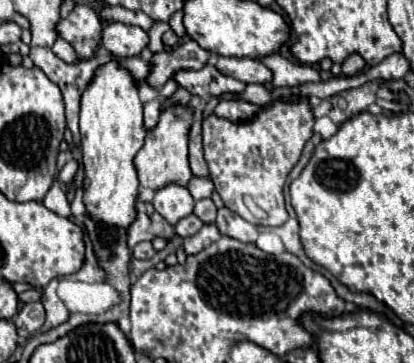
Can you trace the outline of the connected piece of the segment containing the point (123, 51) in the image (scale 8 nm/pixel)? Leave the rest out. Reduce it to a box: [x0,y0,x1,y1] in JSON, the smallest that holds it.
[101,23,149,59]

